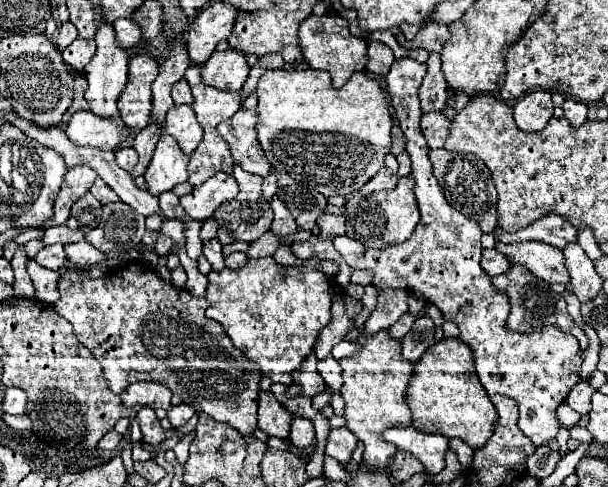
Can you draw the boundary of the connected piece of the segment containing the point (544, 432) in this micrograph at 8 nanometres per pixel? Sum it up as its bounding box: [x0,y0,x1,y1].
[333,58,583,446]

